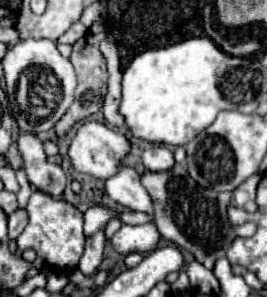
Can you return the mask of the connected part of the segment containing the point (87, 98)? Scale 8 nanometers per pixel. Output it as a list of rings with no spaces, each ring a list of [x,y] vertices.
[[[88,32],[86,36],[82,36],[74,46],[72,46],[72,56],[70,56],[70,62],[74,64],[76,68],[76,74],[78,74],[78,88],[76,88],[76,100],[74,104],[70,106],[70,110],[56,122],[56,134],[58,136],[64,136],[78,120],[82,118],[88,118],[90,114],[98,112],[102,108],[102,102],[104,102],[104,96],[106,96],[106,86],[108,86],[108,70],[106,70],[106,58],[102,58],[102,52],[98,50],[98,42],[102,42],[102,38],[108,38],[108,32],[106,34],[92,34]]]

